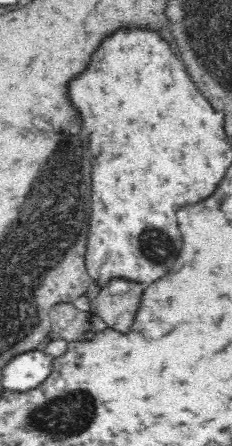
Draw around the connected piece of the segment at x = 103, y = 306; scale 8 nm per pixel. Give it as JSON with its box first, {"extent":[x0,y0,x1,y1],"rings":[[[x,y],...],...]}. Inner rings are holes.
{"extent":[95,279,145,335],"rings":[[[115,279],[113,283],[101,287],[96,297],[95,312],[109,329],[127,335],[135,323],[143,291],[145,287],[139,283]]]}

